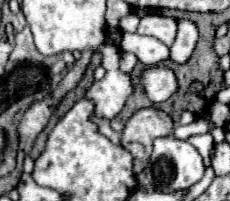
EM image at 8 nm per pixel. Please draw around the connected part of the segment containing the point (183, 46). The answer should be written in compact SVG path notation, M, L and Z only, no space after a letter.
M178 20L178 36L170 48L170 60L176 64L188 62L188 58L194 52L194 46L198 42L198 28L192 20Z

